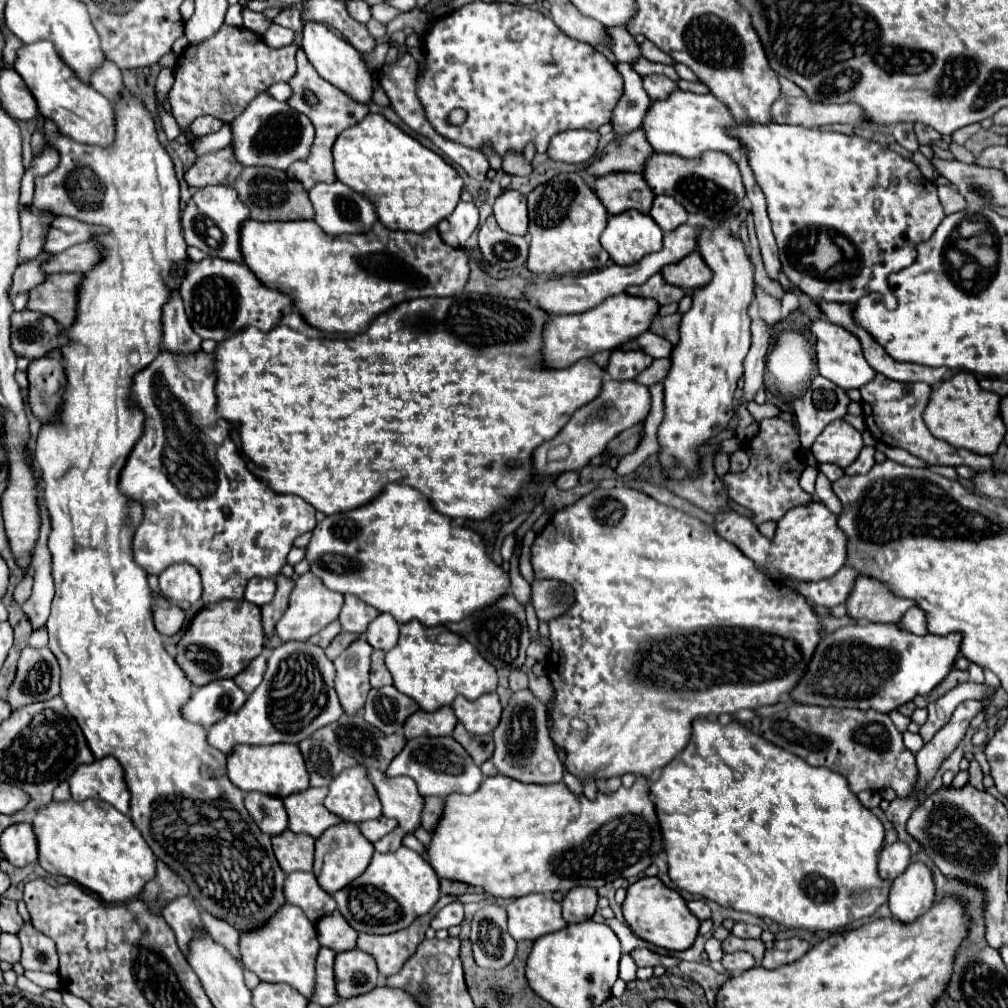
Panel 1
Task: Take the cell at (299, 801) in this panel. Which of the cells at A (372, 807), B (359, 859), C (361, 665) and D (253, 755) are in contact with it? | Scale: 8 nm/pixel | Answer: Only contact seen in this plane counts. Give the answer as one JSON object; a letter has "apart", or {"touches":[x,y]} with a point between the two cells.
{"A":{"touches":[328,809]},"B":{"touches":[327,829]},"C":"apart","D":{"touches":[295,791]}}

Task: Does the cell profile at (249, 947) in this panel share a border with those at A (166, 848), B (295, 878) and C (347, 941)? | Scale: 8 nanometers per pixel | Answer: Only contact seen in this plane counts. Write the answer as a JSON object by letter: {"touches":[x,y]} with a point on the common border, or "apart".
{"A":{"touches":[264,924]},"B":{"touches":[301,911]},"C":{"touches":[317,935]}}

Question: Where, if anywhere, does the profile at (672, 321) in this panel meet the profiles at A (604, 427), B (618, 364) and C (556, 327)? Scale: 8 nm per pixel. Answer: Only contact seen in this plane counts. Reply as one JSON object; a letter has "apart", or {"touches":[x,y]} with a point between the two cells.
{"A":"apart","B":"apart","C":{"touches":[653,321]}}

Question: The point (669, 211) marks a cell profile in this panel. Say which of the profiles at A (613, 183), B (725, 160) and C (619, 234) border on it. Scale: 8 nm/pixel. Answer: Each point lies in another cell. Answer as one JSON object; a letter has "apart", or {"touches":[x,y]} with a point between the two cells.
{"A":{"touches":[652,204]},"B":{"touches":[674,200]},"C":{"touches":[656,222]}}

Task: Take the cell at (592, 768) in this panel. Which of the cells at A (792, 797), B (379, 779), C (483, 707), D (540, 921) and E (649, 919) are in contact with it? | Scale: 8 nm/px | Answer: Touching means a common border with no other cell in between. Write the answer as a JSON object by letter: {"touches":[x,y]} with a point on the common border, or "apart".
{"A":{"touches":[689,739]},"B":"apart","C":"apart","D":"apart","E":"apart"}

